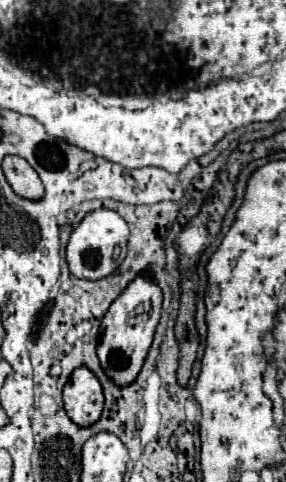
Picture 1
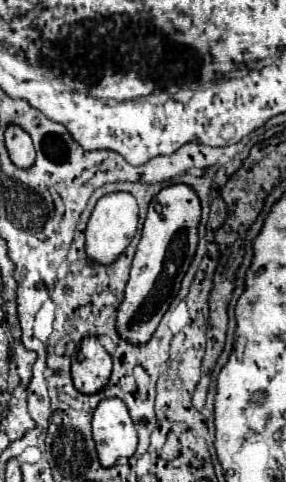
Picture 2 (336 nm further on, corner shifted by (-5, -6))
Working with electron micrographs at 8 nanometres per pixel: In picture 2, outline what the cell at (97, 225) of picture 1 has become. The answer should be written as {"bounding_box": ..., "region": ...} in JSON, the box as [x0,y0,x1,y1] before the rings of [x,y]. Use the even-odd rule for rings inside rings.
{"bounding_box":[85,192,137,264],"region":[[[111,192],[111,194],[101,196],[89,216],[87,230],[85,230],[87,256],[95,258],[95,262],[111,264],[129,246],[135,230],[137,230],[137,200],[133,198],[133,194]]]}

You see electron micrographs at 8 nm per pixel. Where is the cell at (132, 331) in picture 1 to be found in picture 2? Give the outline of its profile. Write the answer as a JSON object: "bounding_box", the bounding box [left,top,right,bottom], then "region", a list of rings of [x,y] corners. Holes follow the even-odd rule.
{"bounding_box":[117,184,201,342],"region":[[[173,184],[163,188],[155,196],[153,204],[149,206],[147,218],[143,222],[143,236],[131,264],[131,278],[125,290],[125,300],[117,314],[117,332],[121,338],[131,342],[147,342],[151,338],[159,326],[159,320],[179,292],[181,280],[195,256],[199,240],[201,202],[189,184]],[[155,202],[163,206],[161,212],[153,210]]]}

